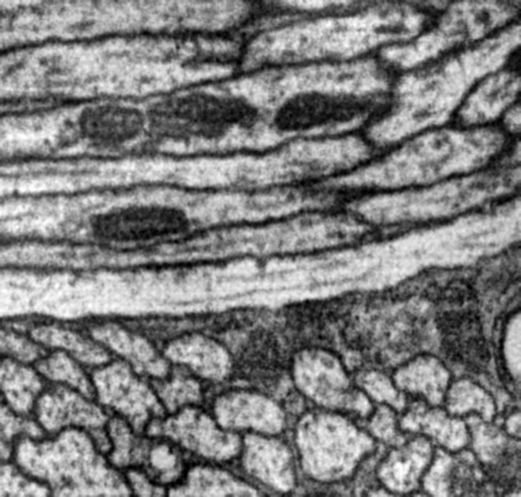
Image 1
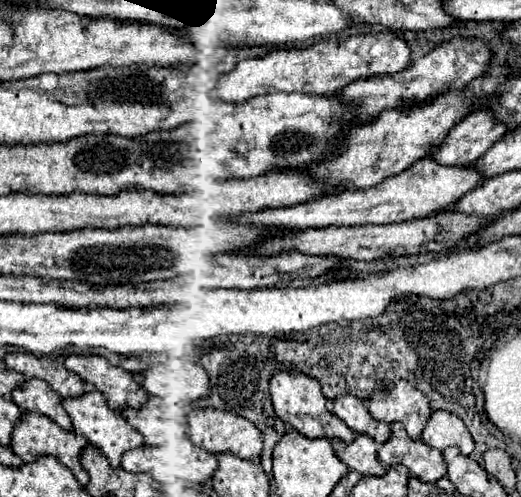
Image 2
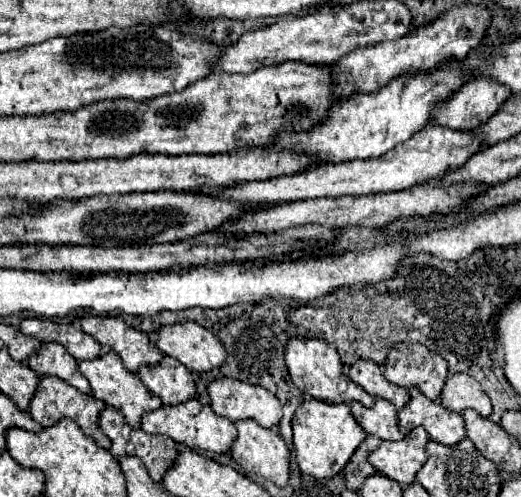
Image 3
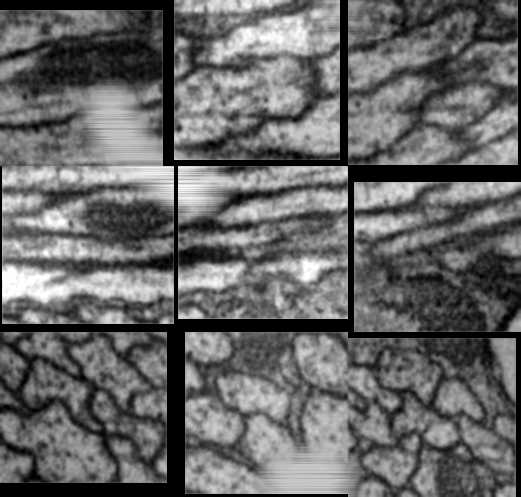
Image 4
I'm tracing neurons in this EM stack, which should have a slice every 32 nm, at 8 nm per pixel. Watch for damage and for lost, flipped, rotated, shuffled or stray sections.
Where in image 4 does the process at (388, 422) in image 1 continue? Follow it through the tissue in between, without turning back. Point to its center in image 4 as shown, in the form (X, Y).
(374, 425)

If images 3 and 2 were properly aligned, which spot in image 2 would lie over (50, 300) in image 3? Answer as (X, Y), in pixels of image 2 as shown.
(33, 333)

